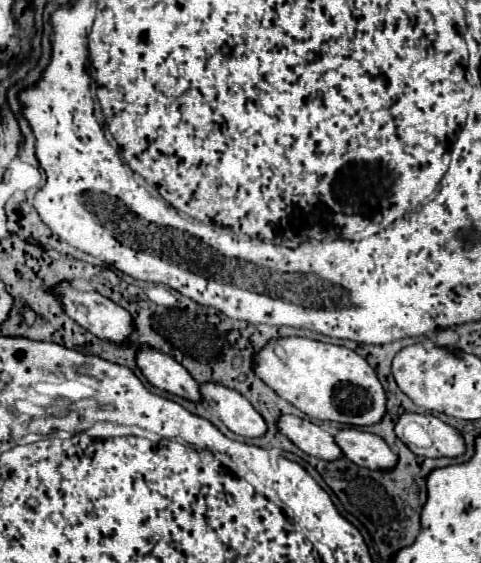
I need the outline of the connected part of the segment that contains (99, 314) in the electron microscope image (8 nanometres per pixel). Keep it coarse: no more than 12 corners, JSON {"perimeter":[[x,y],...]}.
{"perimeter":[[70,280],[50,292],[64,312],[98,338],[122,342],[132,318],[102,294]]}

